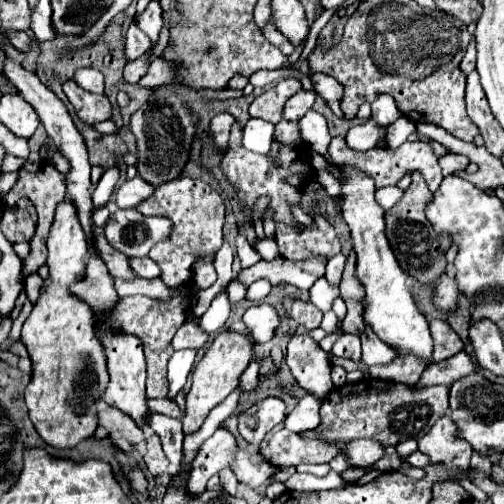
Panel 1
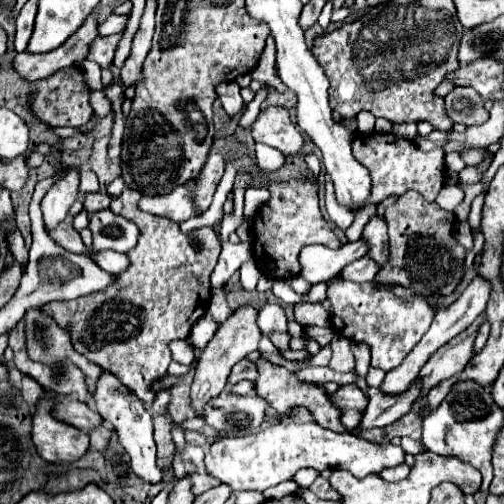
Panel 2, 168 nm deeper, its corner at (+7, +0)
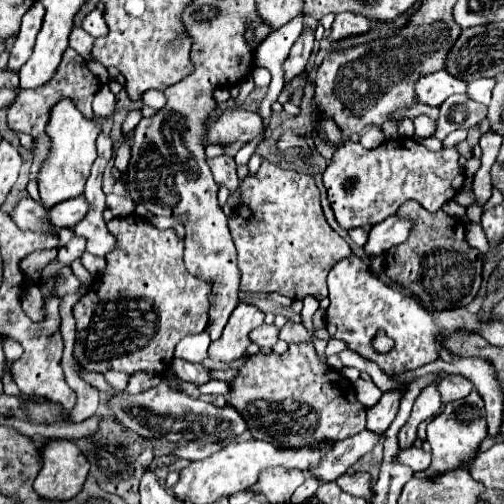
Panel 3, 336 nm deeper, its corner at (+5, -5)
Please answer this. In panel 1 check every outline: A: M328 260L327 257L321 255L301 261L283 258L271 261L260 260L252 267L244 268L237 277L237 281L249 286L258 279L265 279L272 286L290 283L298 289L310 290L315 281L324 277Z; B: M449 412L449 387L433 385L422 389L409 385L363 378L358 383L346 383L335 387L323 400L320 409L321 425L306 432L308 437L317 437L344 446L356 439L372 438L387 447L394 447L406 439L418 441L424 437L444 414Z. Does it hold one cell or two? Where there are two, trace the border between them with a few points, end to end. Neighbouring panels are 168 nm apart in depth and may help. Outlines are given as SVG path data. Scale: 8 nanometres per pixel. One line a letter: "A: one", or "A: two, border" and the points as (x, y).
A: one
B: one

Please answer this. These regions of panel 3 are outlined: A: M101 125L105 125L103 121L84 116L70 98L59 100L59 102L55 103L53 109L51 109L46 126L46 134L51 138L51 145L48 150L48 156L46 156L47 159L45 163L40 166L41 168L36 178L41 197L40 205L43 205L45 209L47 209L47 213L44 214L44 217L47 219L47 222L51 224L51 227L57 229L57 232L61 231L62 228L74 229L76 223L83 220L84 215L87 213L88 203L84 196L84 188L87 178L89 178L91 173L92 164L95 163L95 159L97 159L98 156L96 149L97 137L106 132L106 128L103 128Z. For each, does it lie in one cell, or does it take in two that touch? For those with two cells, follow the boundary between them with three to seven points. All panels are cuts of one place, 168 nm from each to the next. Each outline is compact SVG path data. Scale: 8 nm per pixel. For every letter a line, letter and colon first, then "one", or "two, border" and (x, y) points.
A: two, border (83, 195), (77, 195), (56, 202), (47, 209)

